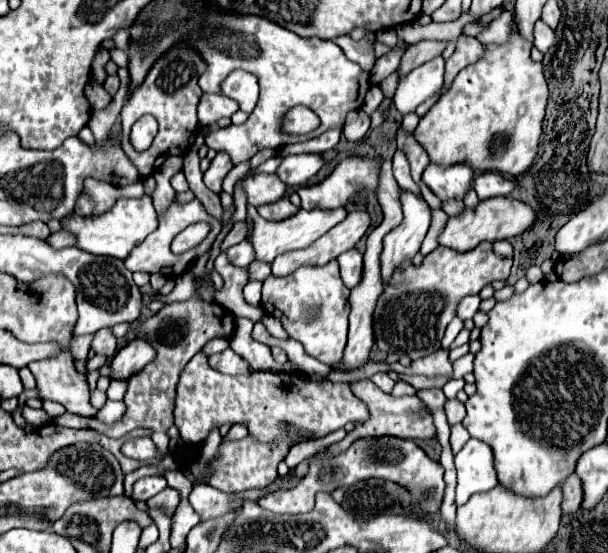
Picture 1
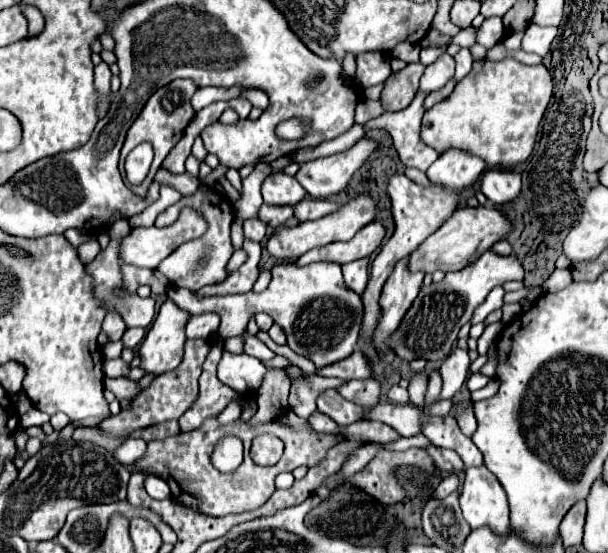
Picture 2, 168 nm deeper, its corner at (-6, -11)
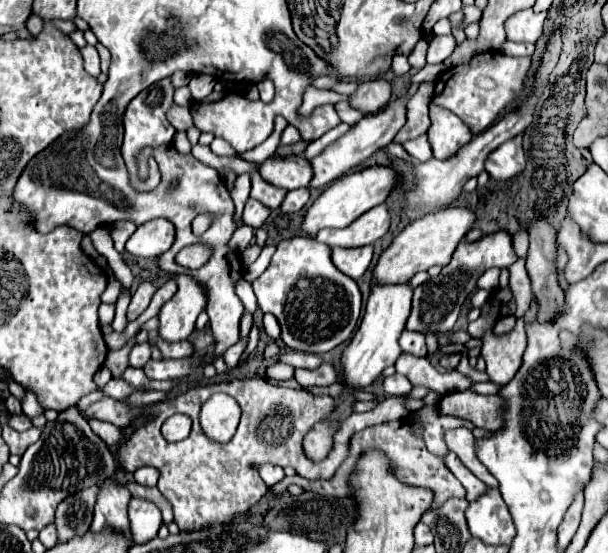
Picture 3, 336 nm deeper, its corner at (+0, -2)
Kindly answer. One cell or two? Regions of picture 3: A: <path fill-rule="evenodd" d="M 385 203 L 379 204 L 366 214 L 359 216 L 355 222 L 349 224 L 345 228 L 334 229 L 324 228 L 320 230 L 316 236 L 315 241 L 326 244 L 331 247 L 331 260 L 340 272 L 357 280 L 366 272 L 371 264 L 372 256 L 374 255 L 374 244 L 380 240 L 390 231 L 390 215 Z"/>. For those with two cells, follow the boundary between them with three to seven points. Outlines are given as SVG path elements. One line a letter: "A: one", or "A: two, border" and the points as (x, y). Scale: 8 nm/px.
A: two, border (373, 245), (365, 244), (357, 247), (336, 246), (331, 248)

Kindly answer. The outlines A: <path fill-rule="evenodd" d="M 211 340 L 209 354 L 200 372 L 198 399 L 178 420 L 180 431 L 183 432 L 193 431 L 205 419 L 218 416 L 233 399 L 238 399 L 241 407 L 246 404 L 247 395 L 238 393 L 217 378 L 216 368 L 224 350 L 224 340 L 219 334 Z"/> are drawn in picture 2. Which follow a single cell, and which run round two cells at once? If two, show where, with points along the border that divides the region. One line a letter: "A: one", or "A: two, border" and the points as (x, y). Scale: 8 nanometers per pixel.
A: one

